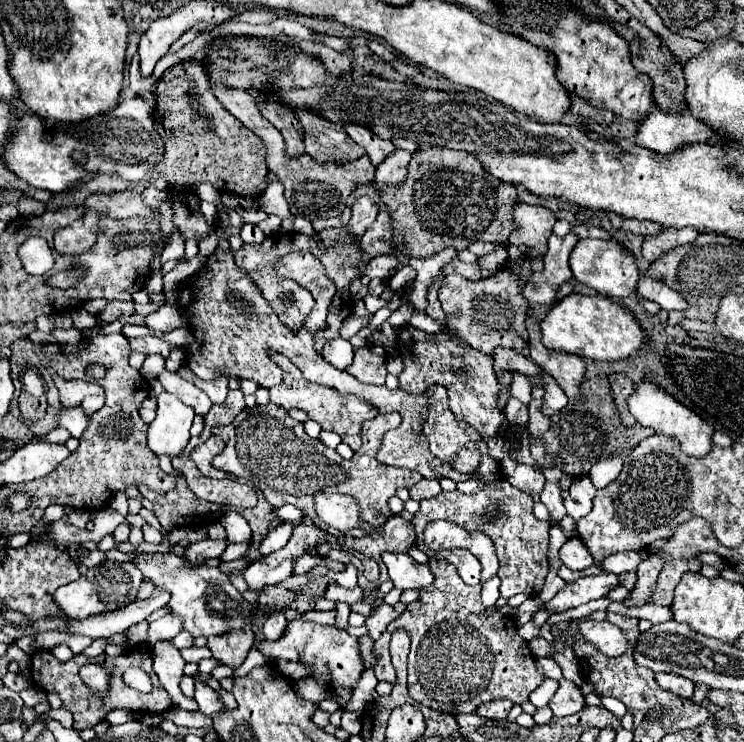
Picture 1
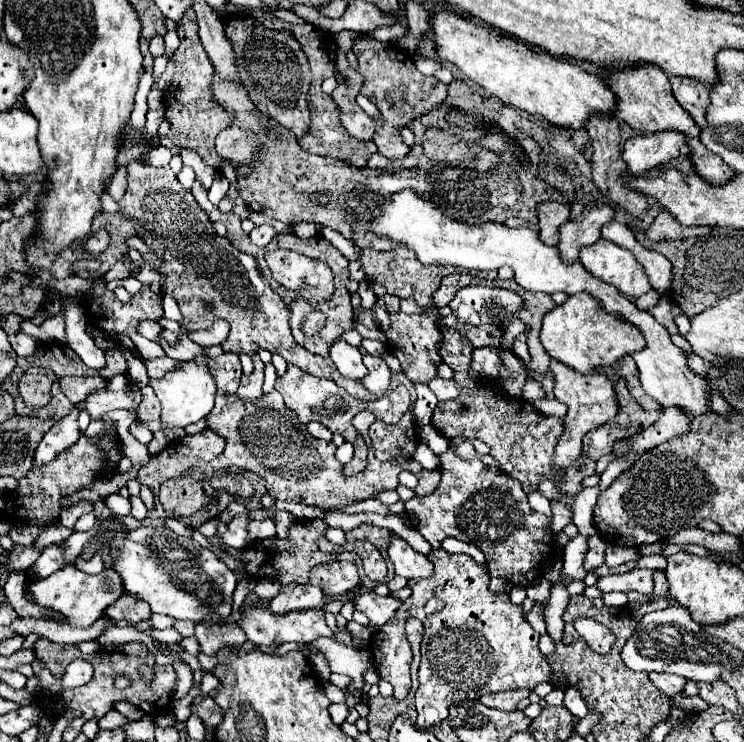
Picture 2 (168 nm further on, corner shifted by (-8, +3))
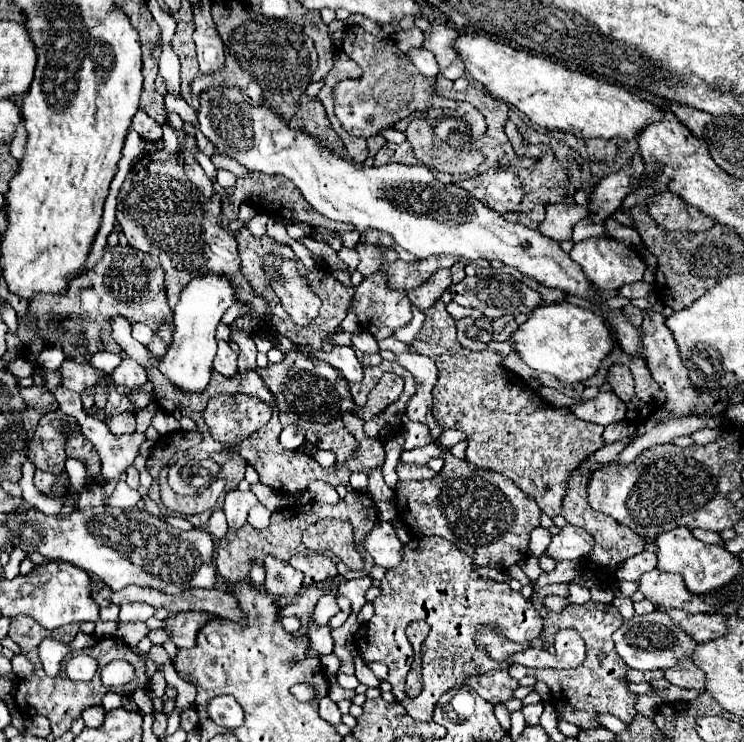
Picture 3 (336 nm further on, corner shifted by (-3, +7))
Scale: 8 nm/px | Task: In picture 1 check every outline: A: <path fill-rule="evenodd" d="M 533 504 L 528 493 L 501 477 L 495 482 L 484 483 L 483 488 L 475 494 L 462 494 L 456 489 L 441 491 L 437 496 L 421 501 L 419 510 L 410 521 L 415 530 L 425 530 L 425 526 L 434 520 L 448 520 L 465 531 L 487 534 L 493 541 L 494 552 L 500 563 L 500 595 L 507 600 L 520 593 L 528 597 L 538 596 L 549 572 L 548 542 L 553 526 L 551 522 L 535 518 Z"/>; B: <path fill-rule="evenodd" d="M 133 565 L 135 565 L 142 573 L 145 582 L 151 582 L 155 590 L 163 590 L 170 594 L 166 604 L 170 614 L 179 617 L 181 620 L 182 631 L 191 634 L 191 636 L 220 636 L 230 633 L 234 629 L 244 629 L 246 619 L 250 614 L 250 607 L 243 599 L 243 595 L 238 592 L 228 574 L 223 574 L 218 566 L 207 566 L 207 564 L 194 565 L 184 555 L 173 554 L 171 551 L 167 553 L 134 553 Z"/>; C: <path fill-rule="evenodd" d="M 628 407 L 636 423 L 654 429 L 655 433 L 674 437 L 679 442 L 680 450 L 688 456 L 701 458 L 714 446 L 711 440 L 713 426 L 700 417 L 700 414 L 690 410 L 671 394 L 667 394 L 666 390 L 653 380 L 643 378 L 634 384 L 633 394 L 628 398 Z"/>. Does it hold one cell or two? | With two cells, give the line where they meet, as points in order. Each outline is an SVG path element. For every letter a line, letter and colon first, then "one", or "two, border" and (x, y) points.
A: one
B: one
C: one

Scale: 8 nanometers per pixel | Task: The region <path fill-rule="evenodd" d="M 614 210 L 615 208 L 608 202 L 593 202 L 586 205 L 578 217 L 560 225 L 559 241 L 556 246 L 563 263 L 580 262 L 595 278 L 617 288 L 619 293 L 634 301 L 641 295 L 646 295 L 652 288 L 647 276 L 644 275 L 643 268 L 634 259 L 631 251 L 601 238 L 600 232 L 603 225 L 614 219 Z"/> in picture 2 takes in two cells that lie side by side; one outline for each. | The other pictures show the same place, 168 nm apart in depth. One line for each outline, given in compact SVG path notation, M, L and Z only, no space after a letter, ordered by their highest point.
M593 202L586 205L578 217L560 225L559 241L556 246L563 263L578 262L579 250L601 238L603 225L614 219L614 210L615 208L608 202Z
M599 238L592 245L581 248L578 262L595 278L617 288L619 293L632 301L652 289L631 251L606 239Z

